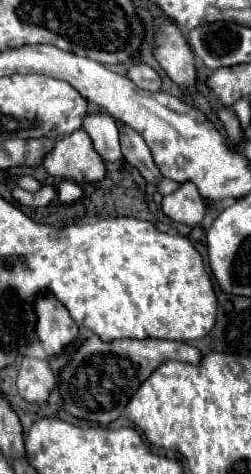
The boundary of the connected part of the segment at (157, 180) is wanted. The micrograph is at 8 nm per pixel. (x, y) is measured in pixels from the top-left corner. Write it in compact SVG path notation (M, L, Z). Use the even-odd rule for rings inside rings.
M121 125L119 135L121 135L121 151L123 151L125 161L131 167L139 169L139 173L145 177L145 181L155 183L159 187L159 193L163 193L163 195L167 195L167 193L171 193L179 187L175 181L165 179L159 173L159 169L153 163L153 157L151 157L151 151L149 151L147 143L145 143L145 139L141 139L139 133L135 133L127 125Z

